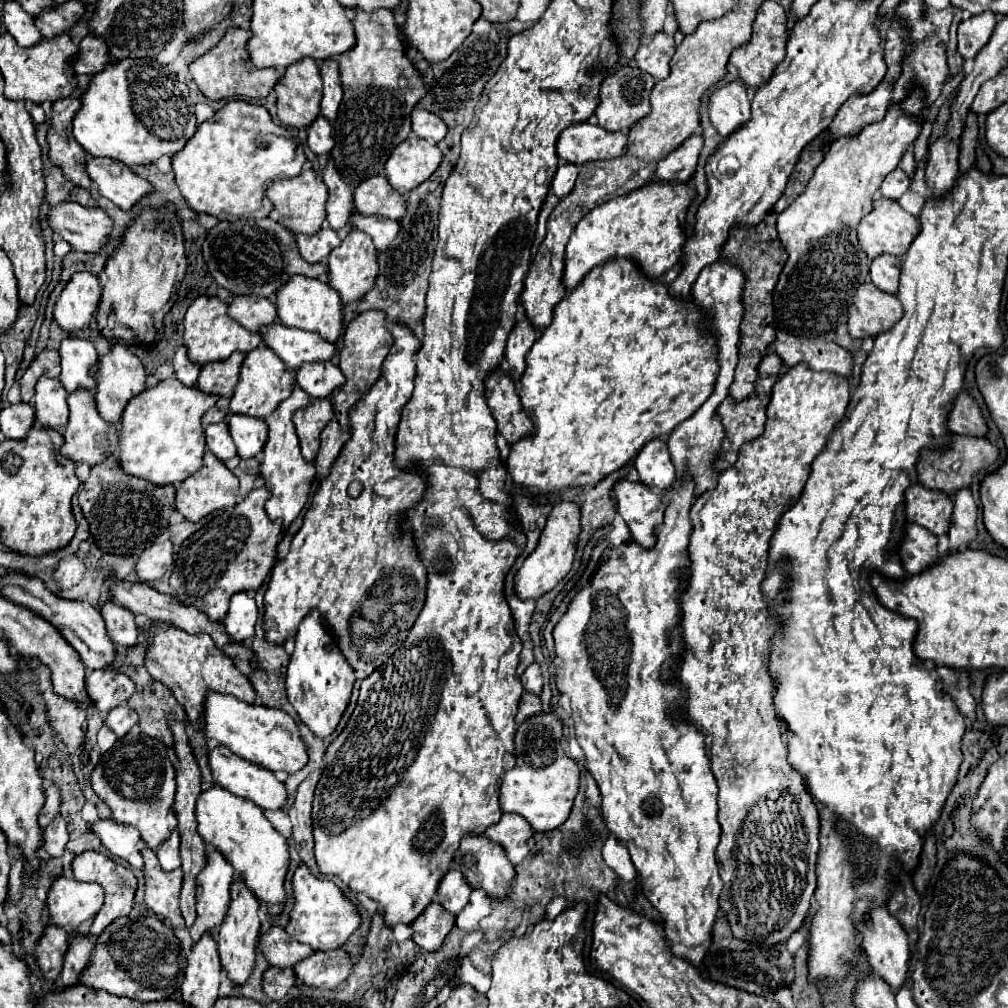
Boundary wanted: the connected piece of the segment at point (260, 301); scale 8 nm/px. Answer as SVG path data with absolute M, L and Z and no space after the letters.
M234 296L228 304L228 314L240 326L250 332L256 332L260 326L266 326L276 320L276 306L268 298L258 296Z

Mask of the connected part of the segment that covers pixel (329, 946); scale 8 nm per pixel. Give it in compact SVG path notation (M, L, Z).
M300 864L296 868L292 876L292 890L294 890L294 906L290 912L286 932L292 934L294 940L312 946L312 950L336 950L358 928L360 916L354 904L346 900L346 896L332 880L316 878L306 864Z

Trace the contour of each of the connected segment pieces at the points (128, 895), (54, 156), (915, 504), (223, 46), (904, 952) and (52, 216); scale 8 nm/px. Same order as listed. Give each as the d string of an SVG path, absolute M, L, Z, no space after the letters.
M84 852L80 856L74 858L72 862L72 872L74 872L74 878L76 880L82 880L82 882L94 882L94 884L100 884L104 888L104 904L102 904L102 910L94 916L94 922L90 926L90 934L92 936L98 936L102 934L102 930L116 918L122 918L122 916L128 916L130 910L132 910L132 900L134 900L134 892L136 892L136 876L132 874L132 870L116 864L114 860L106 858L104 854L98 854L98 852Z
M62 98L52 104L50 128L46 134L48 142L48 158L54 166L58 166L66 180L80 188L92 188L90 176L86 174L86 152L74 140L70 132L72 116L80 108L78 98Z
M922 484L908 486L904 494L906 518L932 534L940 536L948 532L948 522L952 514L952 500L946 494L938 494L936 490L926 490Z
M228 28L222 40L208 50L204 56L196 58L188 70L198 84L200 92L210 98L210 100L222 100L222 98L232 98L232 96L242 96L242 98L264 98L268 96L270 88L278 82L278 72L276 68L256 68L246 52L246 40L250 38L250 30L240 30L240 28Z
M876 908L872 912L870 924L864 926L862 930L862 946L868 954L868 962L872 970L896 992L898 988L904 986L908 978L908 962L910 962L910 948L908 948L908 934L904 928L888 914L886 908Z
M60 202L56 206L50 206L48 224L50 224L52 232L56 236L60 236L62 240L66 240L74 250L98 252L110 234L112 220L106 216L106 212L102 208L86 208L78 202Z

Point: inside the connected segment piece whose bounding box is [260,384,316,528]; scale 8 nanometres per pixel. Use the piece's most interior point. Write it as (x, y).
(286, 474)

